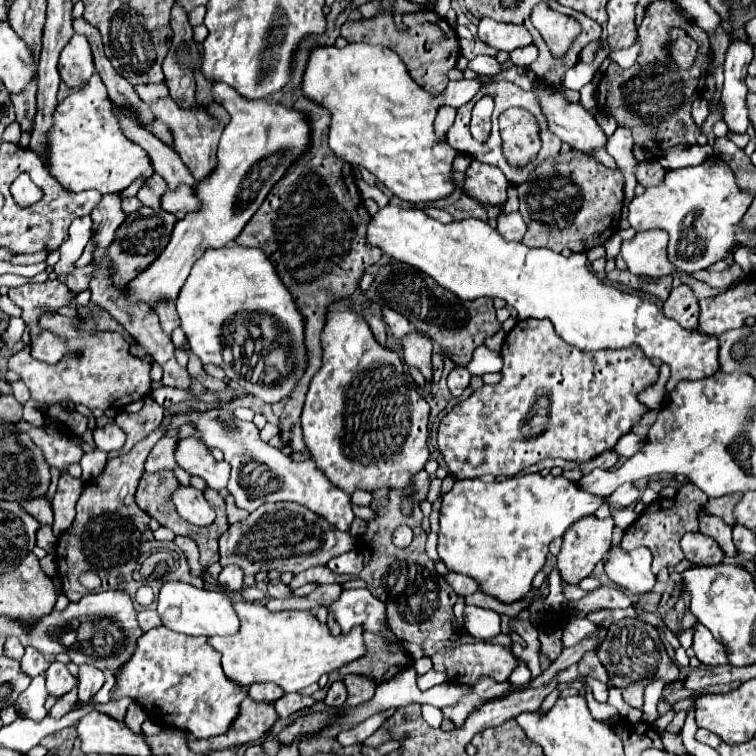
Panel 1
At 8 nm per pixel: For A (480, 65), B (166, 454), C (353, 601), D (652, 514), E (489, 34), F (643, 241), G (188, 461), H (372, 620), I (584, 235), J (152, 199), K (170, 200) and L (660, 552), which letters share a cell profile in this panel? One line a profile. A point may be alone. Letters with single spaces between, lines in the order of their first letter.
A
B
C H
D L
E
F
G
I
J
K

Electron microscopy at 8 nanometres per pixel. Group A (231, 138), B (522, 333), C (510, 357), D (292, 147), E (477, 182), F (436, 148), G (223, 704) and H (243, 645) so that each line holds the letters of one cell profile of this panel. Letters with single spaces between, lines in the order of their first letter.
A D
B C
E
F
G
H

